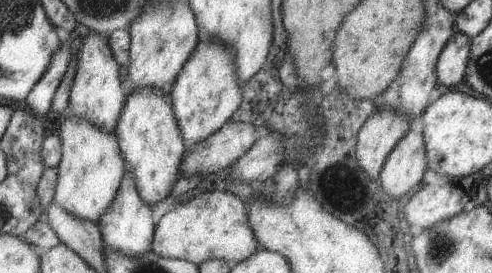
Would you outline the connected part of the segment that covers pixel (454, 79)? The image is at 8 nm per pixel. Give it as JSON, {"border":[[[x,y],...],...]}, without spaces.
{"border":[[[454,31],[445,42],[436,61],[437,83],[453,87],[464,80],[470,52],[470,38],[460,31]]]}

